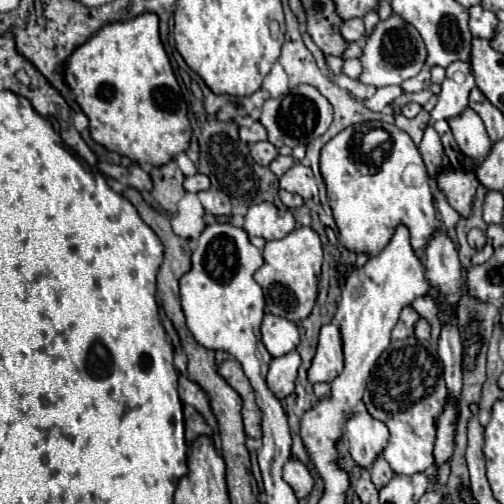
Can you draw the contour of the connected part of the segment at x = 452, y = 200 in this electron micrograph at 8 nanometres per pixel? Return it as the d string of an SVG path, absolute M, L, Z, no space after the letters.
M443 168L435 180L439 184L439 190L445 194L449 206L455 208L461 218L471 218L471 206L479 186L477 176L471 170Z

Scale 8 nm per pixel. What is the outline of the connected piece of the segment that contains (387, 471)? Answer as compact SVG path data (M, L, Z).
M379 454L379 456L375 458L375 462L371 464L369 472L371 472L371 480L373 480L373 484L375 484L377 488L385 486L385 484L391 480L391 476L393 476L393 470L391 470L389 462L383 458L383 454Z

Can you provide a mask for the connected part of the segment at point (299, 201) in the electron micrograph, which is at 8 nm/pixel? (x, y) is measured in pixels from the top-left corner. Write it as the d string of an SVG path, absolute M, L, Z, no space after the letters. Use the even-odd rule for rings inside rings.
M279 190L279 198L281 198L281 202L283 202L287 208L301 208L301 206L303 206L303 198L297 196L297 194Z

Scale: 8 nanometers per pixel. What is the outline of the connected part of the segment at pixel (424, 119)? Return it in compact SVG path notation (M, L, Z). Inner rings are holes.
M421 110L415 118L405 118L403 114L393 114L395 116L395 126L397 128L401 128L401 130L405 130L409 136L411 136L411 140L415 142L415 144L419 144L421 142L421 138L423 138L423 130L427 128L427 122L429 122L429 114L425 112L425 110Z

